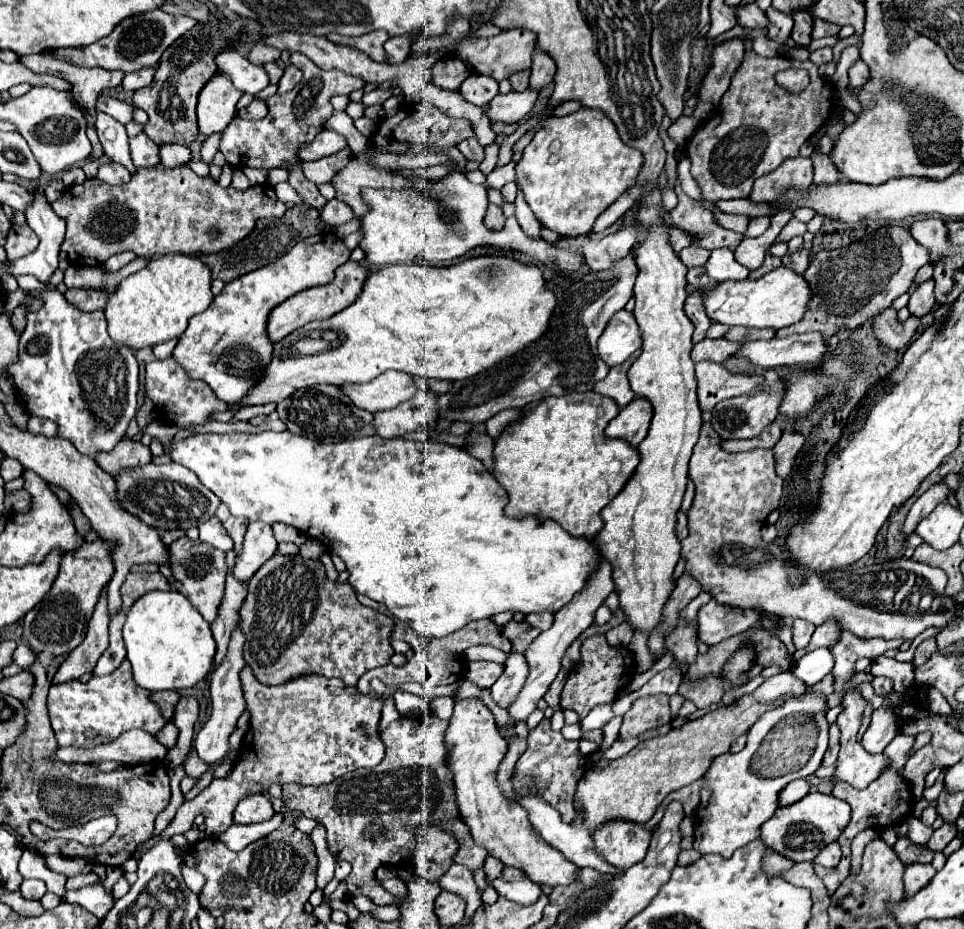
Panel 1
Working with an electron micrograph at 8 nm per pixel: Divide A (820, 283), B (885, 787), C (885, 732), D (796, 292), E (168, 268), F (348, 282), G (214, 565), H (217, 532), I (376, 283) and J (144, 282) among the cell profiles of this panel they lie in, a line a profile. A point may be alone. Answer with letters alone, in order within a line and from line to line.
A
B
C
D
E J
F
G
H
I

